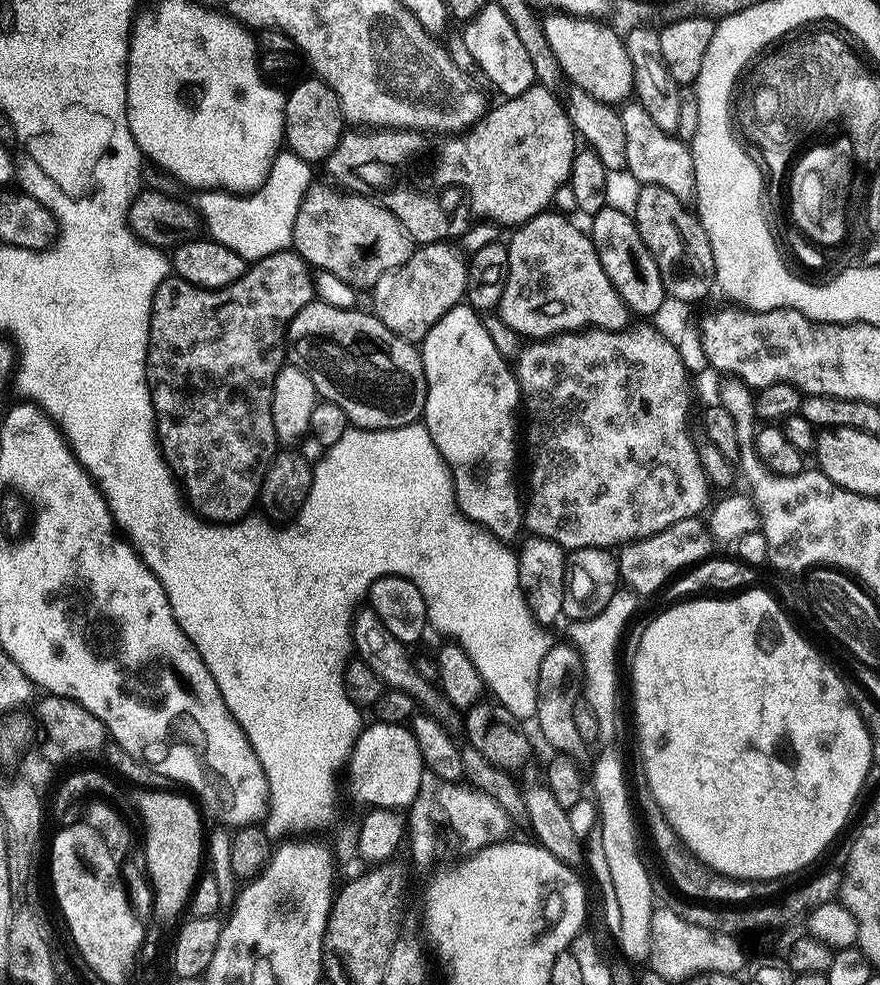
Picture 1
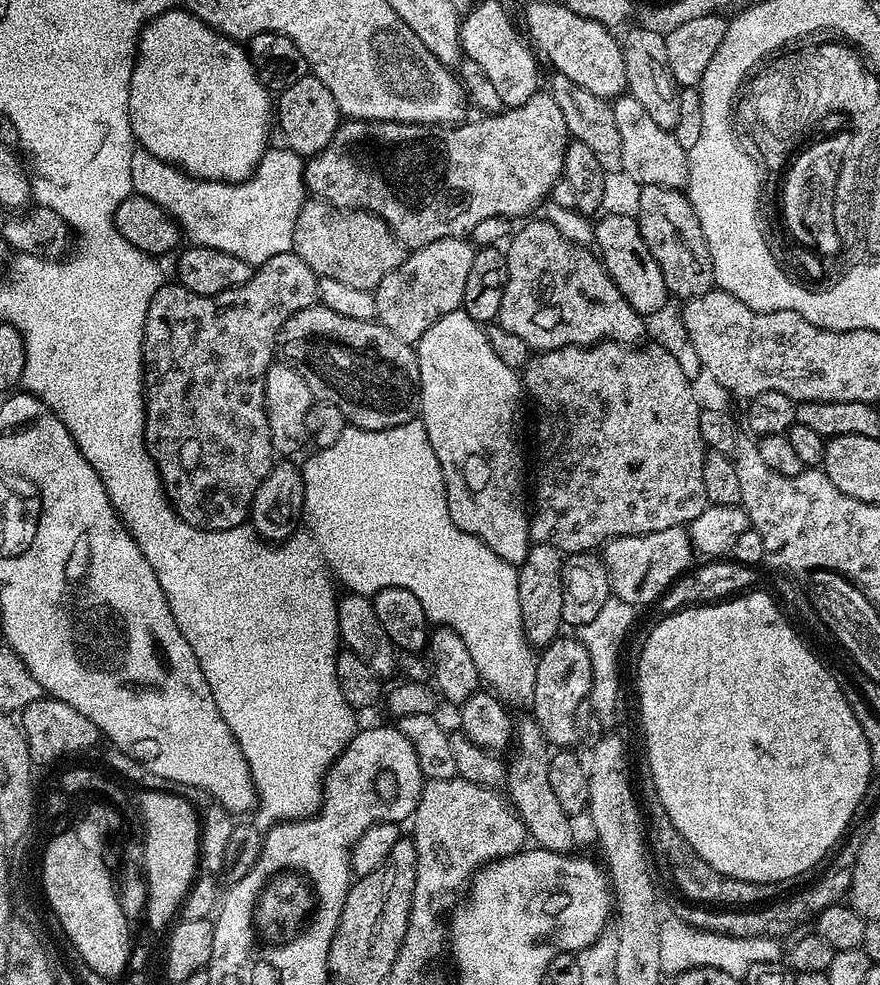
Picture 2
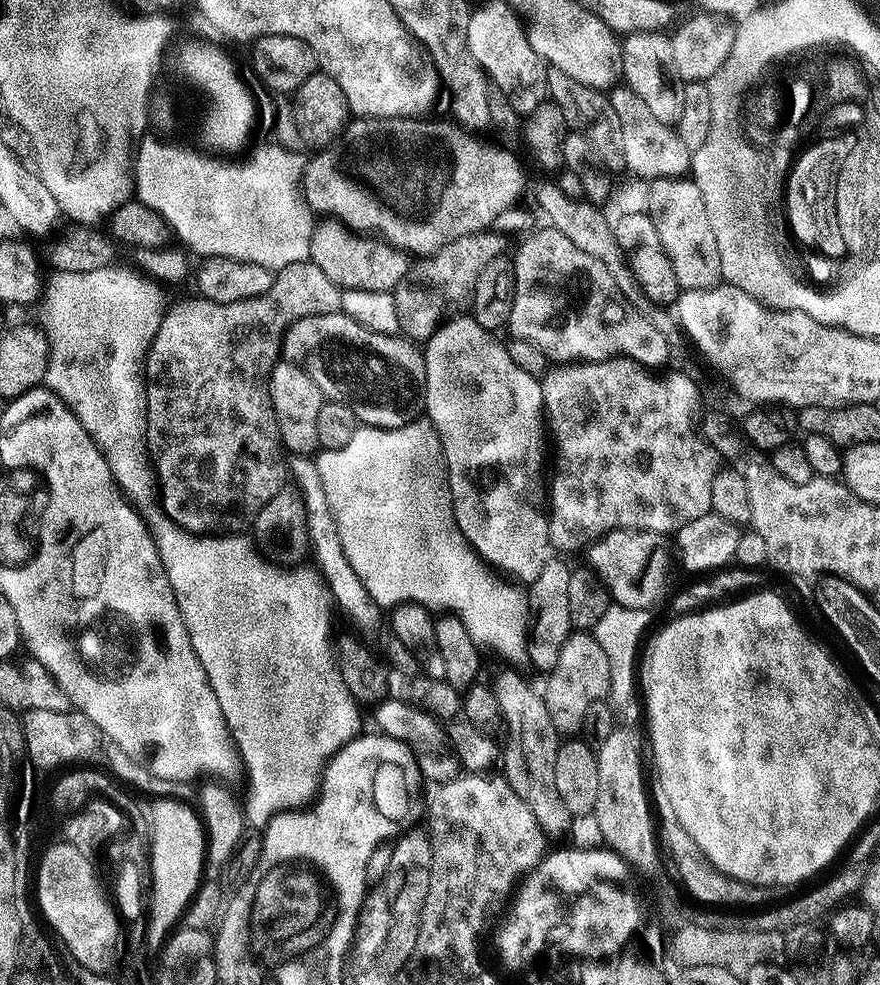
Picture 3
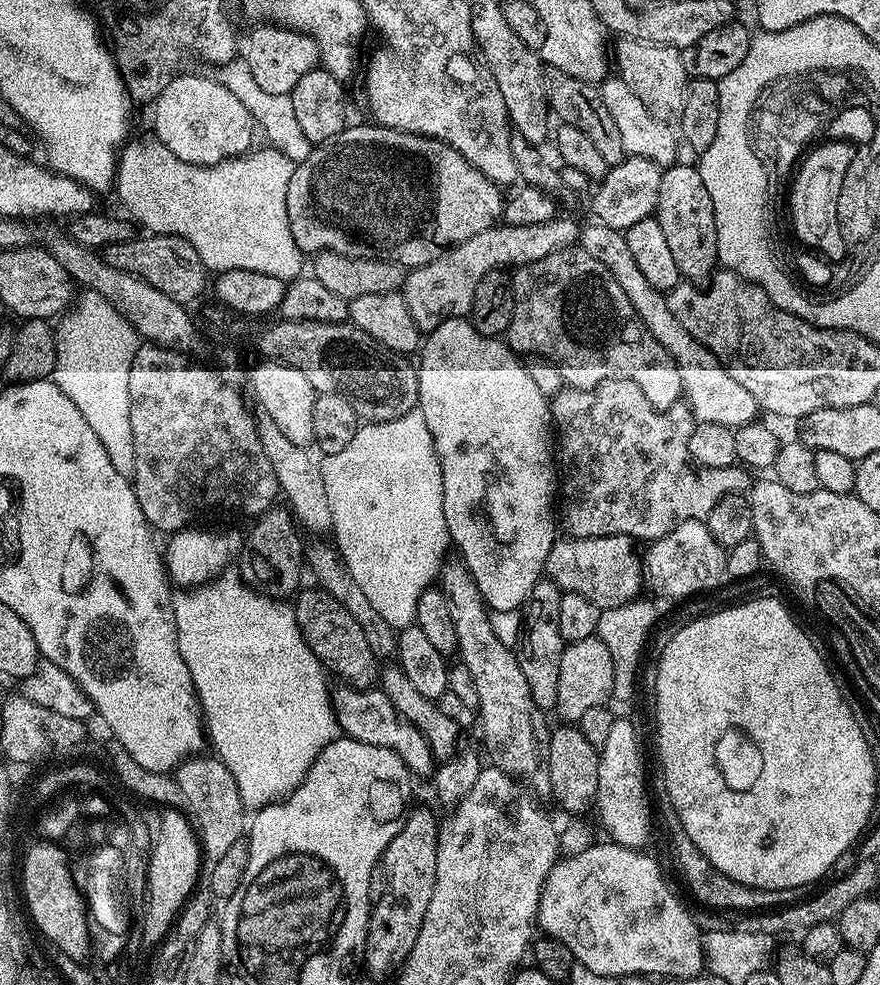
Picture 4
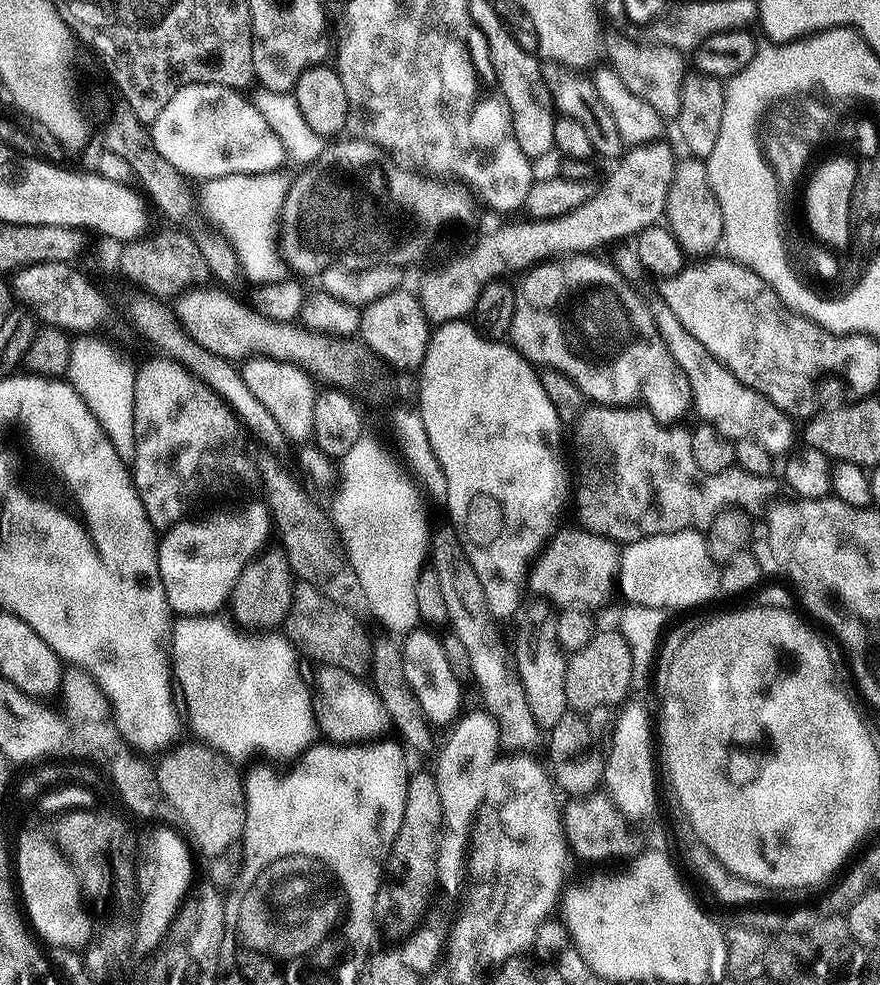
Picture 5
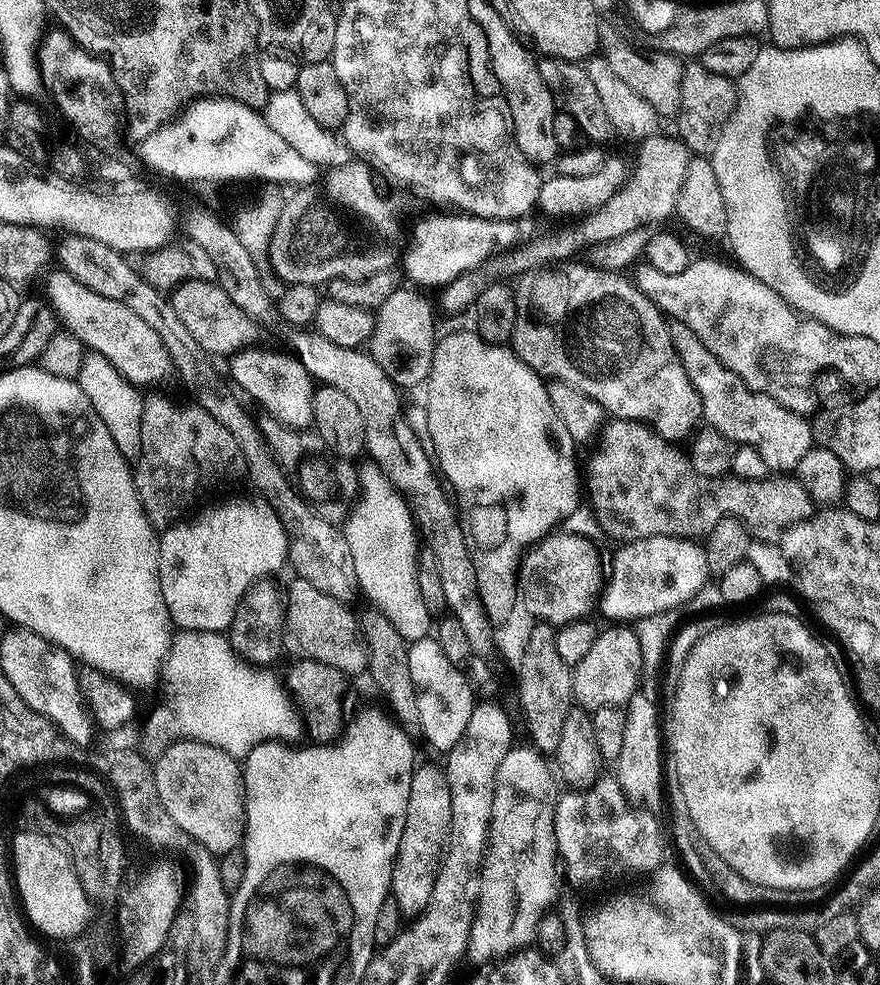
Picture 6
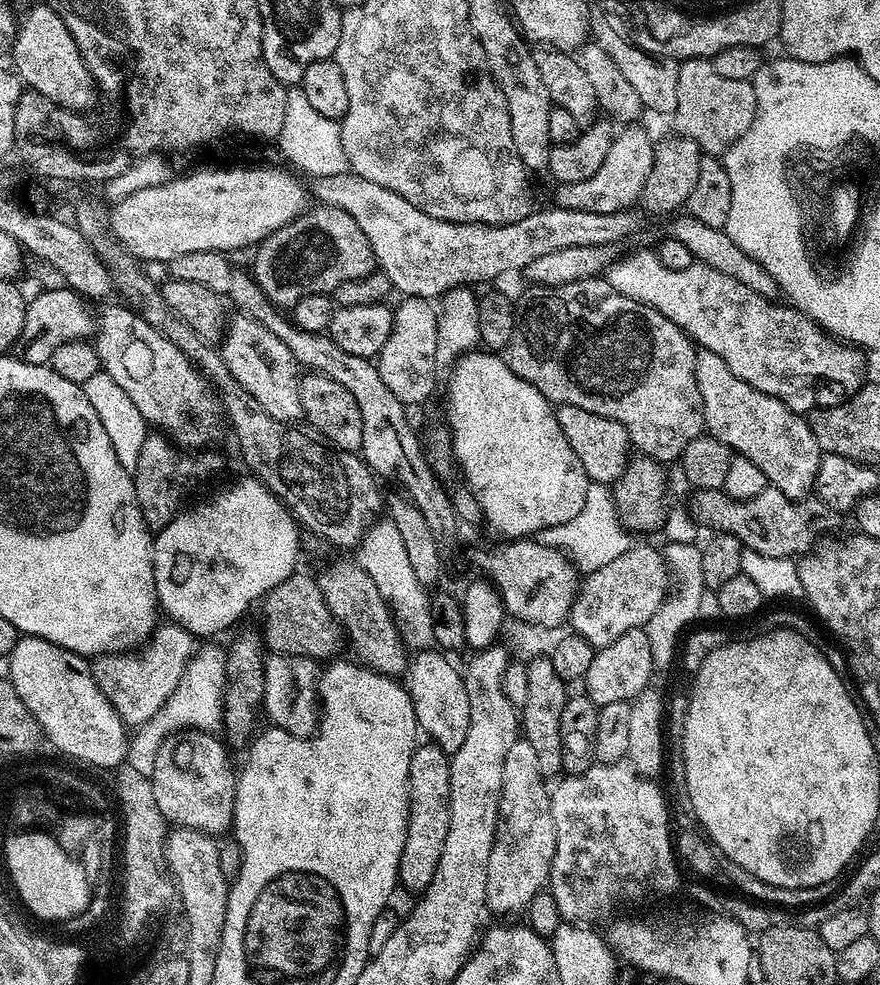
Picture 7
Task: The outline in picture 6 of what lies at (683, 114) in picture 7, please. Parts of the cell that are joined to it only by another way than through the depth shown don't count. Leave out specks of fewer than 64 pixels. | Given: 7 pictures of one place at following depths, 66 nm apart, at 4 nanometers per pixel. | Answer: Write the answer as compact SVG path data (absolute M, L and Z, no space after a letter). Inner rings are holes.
M699 62L689 63L685 67L680 91L680 111L676 113L674 123L678 139L687 146L689 153L708 156L716 149L718 138L736 108L736 97L737 89L729 77L714 74Z

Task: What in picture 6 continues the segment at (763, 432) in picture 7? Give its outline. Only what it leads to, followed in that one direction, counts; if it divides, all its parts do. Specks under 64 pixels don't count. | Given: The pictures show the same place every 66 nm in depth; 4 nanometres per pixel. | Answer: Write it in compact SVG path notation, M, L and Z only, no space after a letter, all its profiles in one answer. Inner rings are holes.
M679 322L669 323L668 330L674 350L678 350L678 358L682 358L682 367L686 369L694 390L698 390L700 411L707 427L718 430L718 434L732 441L733 445L745 444L758 450L758 454L762 454L762 462L766 462L773 473L795 473L802 456L814 447L811 423L774 402L774 398L750 390L738 374L731 372L717 356L706 350L706 346L702 346L702 338L698 338L694 330Z

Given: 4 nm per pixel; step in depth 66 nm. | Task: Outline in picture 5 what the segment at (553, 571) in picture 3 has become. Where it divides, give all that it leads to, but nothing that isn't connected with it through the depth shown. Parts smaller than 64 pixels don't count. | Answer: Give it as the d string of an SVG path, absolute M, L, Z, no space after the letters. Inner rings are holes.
M544 598L530 600L523 605L522 615L519 617L521 620L516 628L514 657L517 674L520 675L534 720L541 730L550 730L560 721L562 714L570 711L566 698L568 656L558 642L557 609Z

